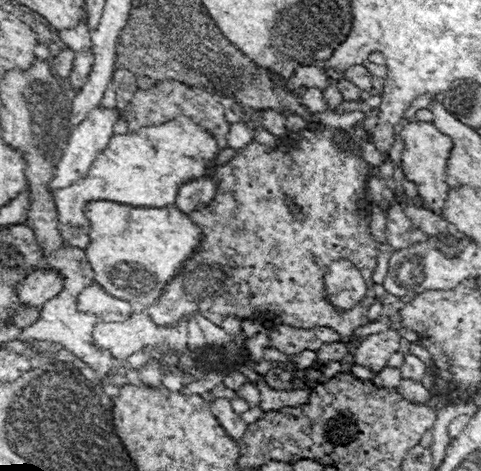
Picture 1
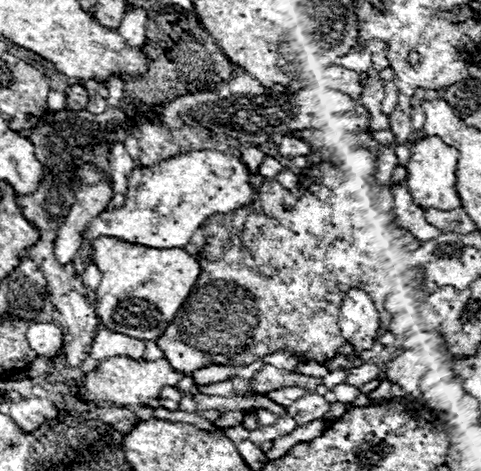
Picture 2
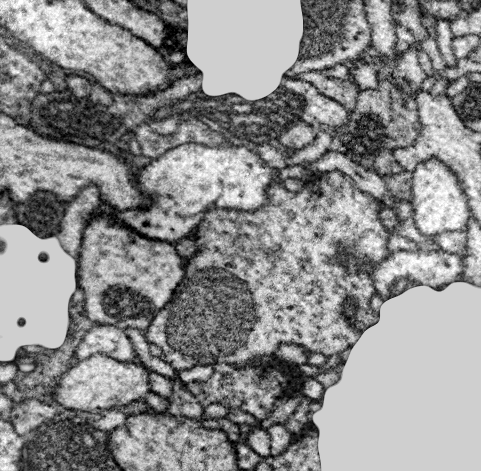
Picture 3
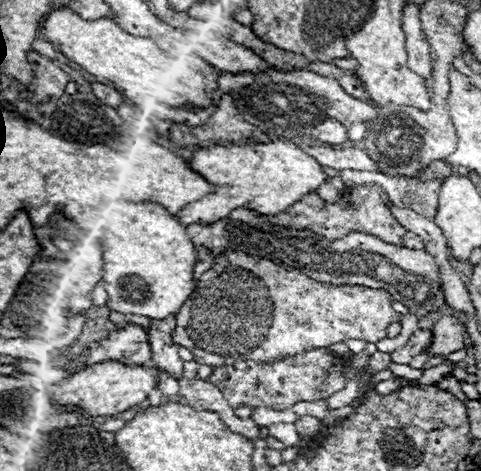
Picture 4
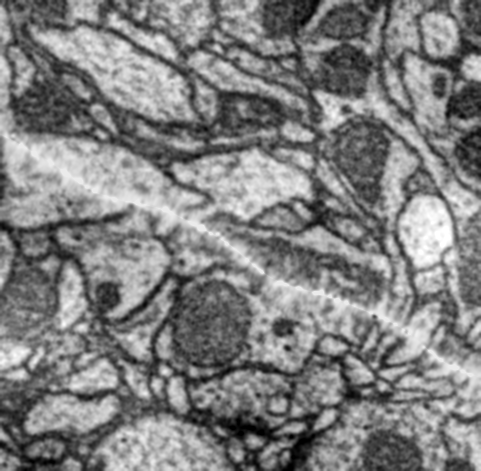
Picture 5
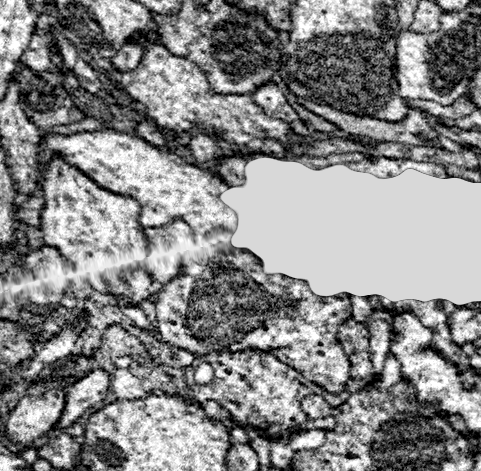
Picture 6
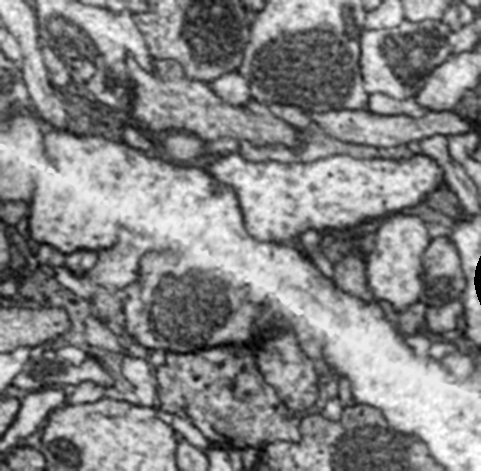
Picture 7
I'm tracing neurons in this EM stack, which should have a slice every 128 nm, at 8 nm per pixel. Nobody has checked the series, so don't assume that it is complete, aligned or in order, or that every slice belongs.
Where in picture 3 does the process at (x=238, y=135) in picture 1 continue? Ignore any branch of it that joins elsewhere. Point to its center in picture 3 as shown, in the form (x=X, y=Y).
(x=323, y=141)

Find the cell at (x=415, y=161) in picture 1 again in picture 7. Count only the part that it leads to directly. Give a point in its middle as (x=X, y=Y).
(x=394, y=269)

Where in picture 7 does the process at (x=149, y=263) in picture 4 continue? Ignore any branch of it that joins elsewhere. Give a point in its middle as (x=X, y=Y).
(x=65, y=212)

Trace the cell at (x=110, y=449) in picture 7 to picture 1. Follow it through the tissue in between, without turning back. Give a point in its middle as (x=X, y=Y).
(x=183, y=456)

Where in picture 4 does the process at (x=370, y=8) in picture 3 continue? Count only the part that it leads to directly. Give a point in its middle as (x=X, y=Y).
(x=419, y=50)

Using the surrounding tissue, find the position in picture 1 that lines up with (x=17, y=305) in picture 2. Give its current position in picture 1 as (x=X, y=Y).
(x=0, y=265)

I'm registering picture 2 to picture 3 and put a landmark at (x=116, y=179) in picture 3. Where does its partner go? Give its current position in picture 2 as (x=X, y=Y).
(x=120, y=187)

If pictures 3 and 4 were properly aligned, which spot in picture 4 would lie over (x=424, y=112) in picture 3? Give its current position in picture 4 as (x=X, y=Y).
(x=453, y=110)

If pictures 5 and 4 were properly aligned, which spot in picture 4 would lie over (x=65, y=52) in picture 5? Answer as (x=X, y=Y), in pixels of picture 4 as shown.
(x=96, y=62)

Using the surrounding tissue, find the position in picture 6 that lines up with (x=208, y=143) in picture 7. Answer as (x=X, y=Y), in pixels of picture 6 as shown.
(x=241, y=150)

